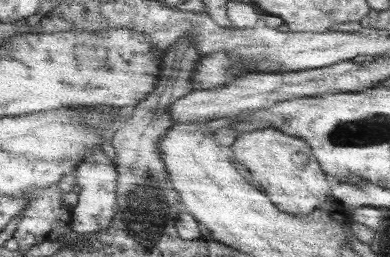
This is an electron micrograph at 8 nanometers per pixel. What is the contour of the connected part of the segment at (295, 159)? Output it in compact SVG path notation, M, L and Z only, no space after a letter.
M263 128L240 134L231 145L236 161L245 167L253 176L253 183L264 190L281 211L293 215L307 215L315 212L320 205L339 203L332 196L331 178L320 166L312 146L304 138L295 137L292 134L275 128Z

